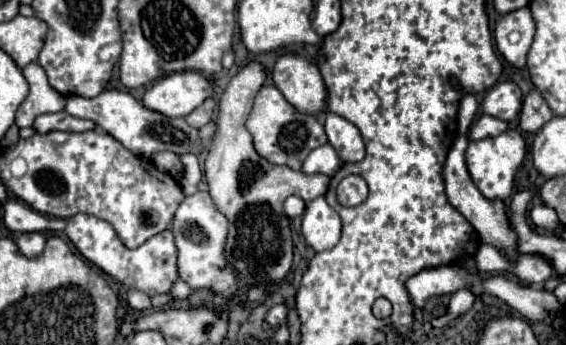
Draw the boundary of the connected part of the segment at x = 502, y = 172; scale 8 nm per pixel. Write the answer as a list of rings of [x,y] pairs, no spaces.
[[[509,128],[495,138],[471,140],[465,158],[467,158],[467,168],[469,168],[469,174],[471,174],[471,180],[481,190],[481,194],[489,200],[493,200],[493,198],[507,200],[513,192],[515,174],[521,168],[523,158],[525,158],[525,140],[521,138],[521,134],[517,130]]]

